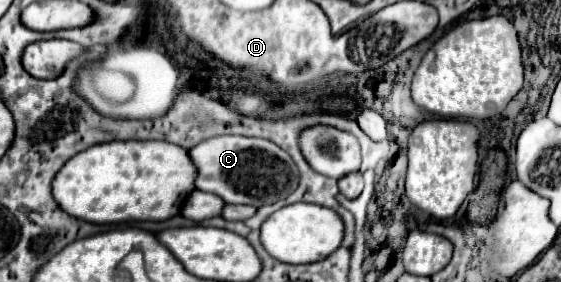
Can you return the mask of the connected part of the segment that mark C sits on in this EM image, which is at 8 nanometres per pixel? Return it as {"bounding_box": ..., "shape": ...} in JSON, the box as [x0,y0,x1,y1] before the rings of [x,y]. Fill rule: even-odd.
{"bounding_box":[189,136,299,208],"shape":[[[215,136],[189,150],[199,174],[195,188],[217,194],[225,204],[249,204],[261,208],[287,198],[299,184],[299,170],[291,156],[275,142],[247,136]]]}

